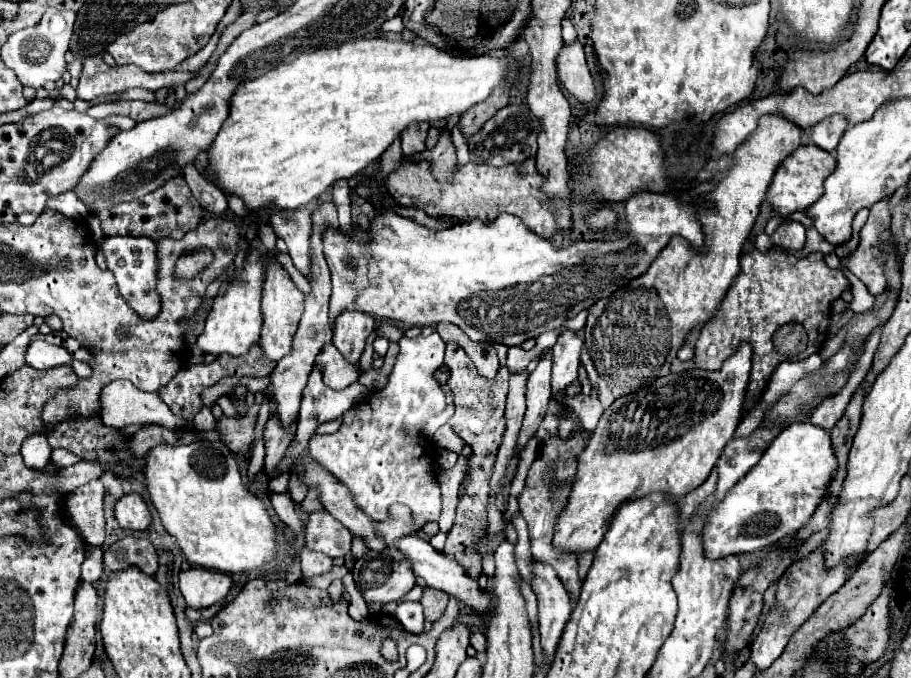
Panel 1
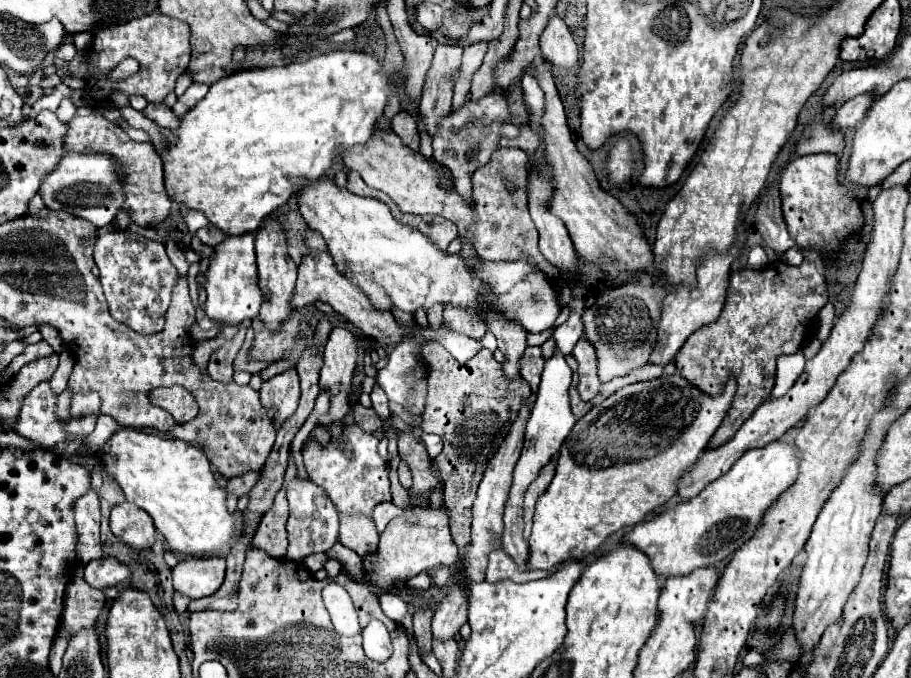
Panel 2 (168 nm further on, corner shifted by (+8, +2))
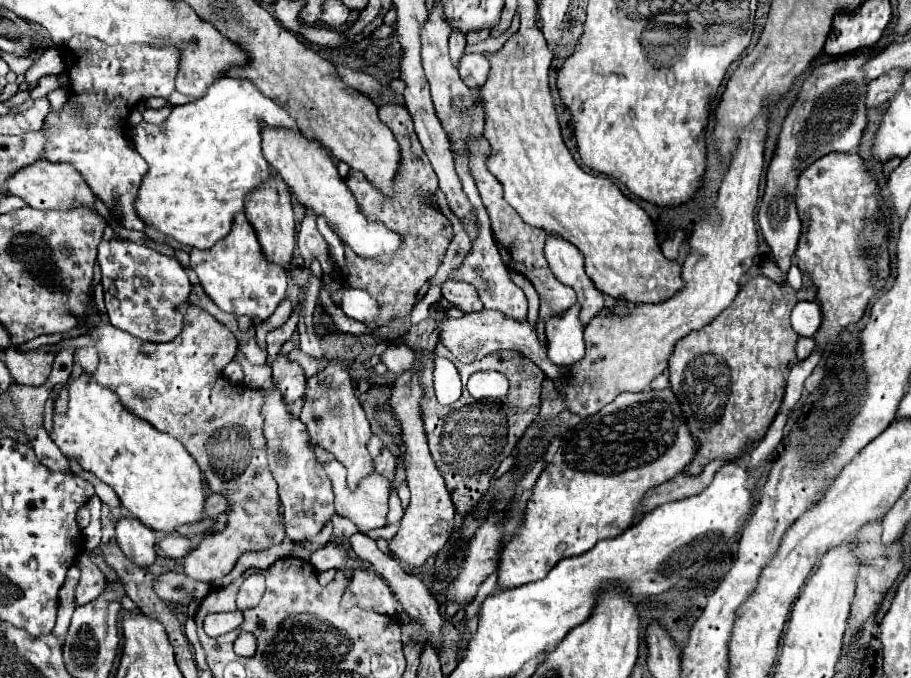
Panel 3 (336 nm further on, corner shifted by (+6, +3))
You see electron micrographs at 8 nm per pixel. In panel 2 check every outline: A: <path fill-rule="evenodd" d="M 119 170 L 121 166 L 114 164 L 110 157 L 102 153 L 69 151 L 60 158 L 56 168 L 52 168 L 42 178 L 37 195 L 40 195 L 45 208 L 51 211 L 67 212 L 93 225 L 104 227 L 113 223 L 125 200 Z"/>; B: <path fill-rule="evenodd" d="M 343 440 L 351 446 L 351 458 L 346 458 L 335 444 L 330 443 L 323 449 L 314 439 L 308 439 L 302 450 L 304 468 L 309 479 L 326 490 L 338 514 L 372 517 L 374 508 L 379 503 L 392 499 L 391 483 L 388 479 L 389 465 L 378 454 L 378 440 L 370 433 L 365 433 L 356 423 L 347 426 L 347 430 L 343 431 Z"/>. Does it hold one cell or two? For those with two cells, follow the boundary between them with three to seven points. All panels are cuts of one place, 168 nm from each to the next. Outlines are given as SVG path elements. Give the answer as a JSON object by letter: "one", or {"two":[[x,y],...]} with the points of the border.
{"A":"one","B":"one"}

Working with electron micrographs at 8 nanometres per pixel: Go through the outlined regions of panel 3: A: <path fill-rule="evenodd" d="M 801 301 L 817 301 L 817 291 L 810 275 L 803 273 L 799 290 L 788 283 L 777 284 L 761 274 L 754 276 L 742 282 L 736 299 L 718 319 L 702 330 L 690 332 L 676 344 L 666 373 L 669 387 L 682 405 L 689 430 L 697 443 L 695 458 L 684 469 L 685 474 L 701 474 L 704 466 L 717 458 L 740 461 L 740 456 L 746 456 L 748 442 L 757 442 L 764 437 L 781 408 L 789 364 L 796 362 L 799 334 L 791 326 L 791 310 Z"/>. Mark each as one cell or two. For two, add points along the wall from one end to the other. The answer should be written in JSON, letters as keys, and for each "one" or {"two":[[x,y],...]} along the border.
{"A":"one"}

